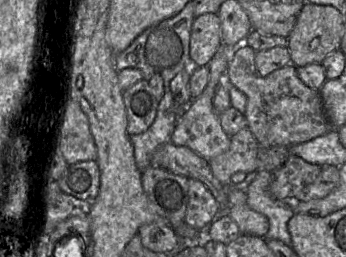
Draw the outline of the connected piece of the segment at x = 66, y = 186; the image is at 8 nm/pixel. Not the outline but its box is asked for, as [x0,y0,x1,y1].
[58,160,100,202]

